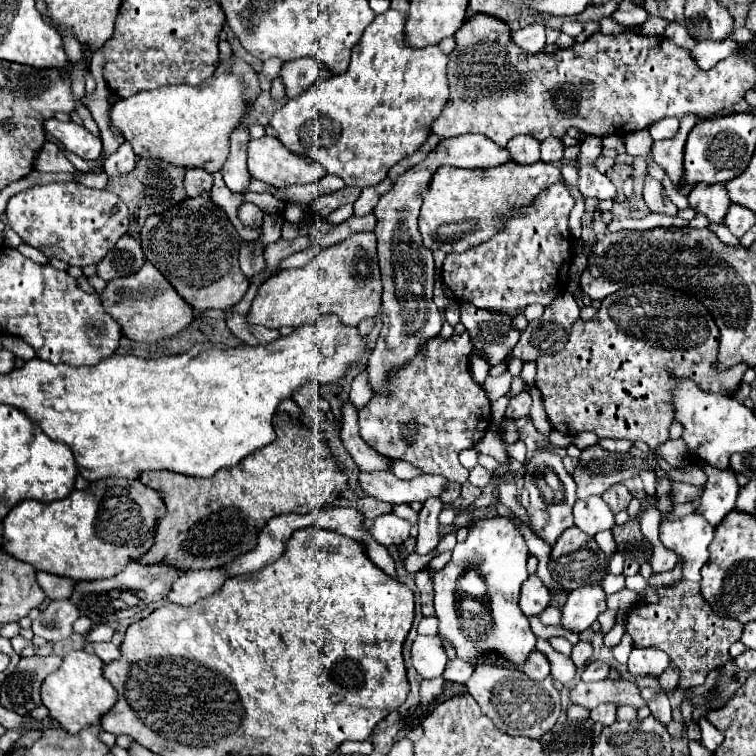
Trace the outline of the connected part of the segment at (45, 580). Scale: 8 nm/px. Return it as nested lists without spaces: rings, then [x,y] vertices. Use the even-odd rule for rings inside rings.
[[[38,571],[38,573],[36,573],[36,579],[38,579],[38,585],[42,587],[42,591],[46,593],[46,597],[48,597],[50,601],[68,599],[70,593],[72,593],[72,587],[74,587],[74,581],[72,581],[72,579],[58,577],[58,575],[52,575],[52,573],[42,573],[42,571]]]

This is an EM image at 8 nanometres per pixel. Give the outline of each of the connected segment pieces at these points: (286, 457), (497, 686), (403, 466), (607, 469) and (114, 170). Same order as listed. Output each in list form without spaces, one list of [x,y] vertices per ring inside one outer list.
[[[276,413],[274,423],[276,423],[274,443],[242,459],[238,467],[230,467],[230,471],[222,469],[218,471],[218,475],[210,479],[194,479],[170,471],[144,471],[140,475],[140,481],[162,497],[166,505],[166,515],[158,521],[154,545],[146,555],[138,557],[136,561],[144,565],[166,563],[180,571],[224,567],[226,563],[230,563],[232,559],[250,551],[256,545],[258,533],[272,517],[284,513],[310,513],[314,509],[334,503],[340,497],[340,493],[346,489],[346,475],[340,471],[336,459],[330,455],[324,435],[318,433],[316,429],[302,425],[300,421],[294,421],[286,413]]]
[[[478,665],[472,677],[468,679],[466,687],[468,687],[468,693],[480,705],[480,709],[496,723],[500,731],[508,735],[540,739],[544,733],[548,733],[556,725],[562,713],[560,693],[556,691],[552,677],[546,677],[542,681],[532,681],[520,671],[492,667],[492,665]]]
[[[388,459],[388,461],[392,461],[392,463],[390,463],[390,473],[394,473],[394,475],[400,477],[400,479],[414,479],[414,477],[422,475],[420,469],[414,469],[414,467],[412,467],[410,463],[406,463],[406,461],[394,461],[394,459]]]
[[[590,445],[582,449],[578,465],[572,473],[578,491],[576,497],[602,495],[614,483],[622,483],[628,477],[636,477],[642,469],[656,469],[656,463],[646,463],[646,457],[634,453],[612,453],[602,445]]]
[[[122,143],[118,147],[116,153],[112,153],[106,161],[104,161],[104,171],[106,175],[122,175],[122,173],[128,173],[134,169],[134,163],[136,163],[136,155],[134,155],[134,149],[130,147],[130,143]]]

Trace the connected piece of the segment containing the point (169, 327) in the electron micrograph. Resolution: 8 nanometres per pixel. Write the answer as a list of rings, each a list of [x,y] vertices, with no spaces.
[[[148,261],[138,273],[110,281],[100,299],[104,309],[114,319],[118,319],[122,333],[140,343],[154,343],[158,339],[172,337],[180,333],[194,319],[194,309],[174,291],[174,287],[166,281],[166,277]]]

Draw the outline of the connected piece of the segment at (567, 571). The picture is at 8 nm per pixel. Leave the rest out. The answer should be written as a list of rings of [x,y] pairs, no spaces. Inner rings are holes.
[[[570,527],[558,537],[558,541],[552,547],[550,561],[548,561],[552,579],[558,581],[562,585],[562,589],[568,593],[580,585],[590,585],[590,583],[598,585],[606,573],[606,565],[608,565],[608,559],[600,551],[596,541],[590,535],[586,535],[584,531],[578,531],[578,527]]]

